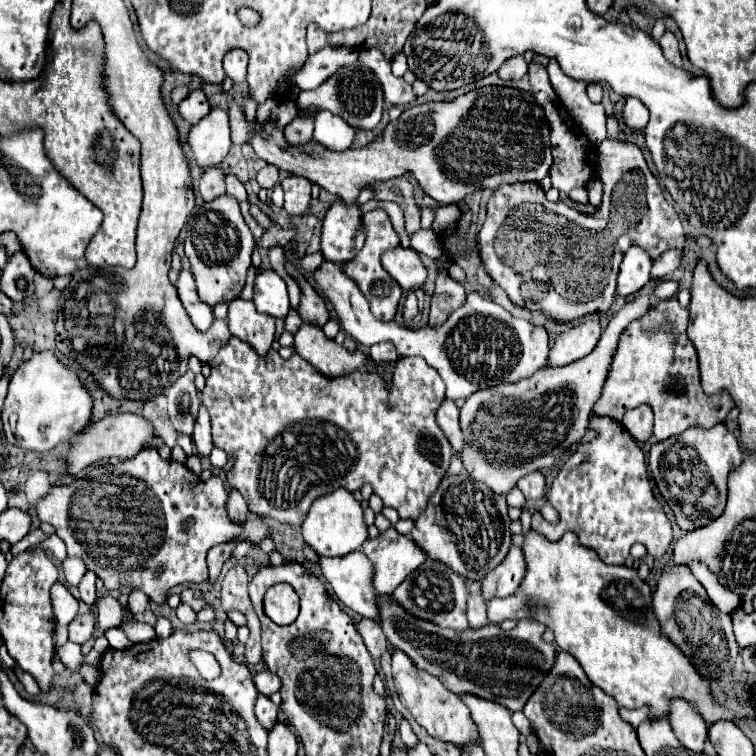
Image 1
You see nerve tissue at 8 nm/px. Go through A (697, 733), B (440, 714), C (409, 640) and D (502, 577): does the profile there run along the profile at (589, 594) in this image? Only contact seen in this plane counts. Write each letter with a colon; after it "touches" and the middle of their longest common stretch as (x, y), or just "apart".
A: touches (688, 703)
B: apart
C: touches (534, 621)
D: touches (518, 584)

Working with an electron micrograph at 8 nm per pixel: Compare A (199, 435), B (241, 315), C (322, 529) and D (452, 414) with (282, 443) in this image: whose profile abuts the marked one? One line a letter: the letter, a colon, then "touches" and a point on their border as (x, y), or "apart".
A: touches (210, 422)
B: touches (251, 346)
C: touches (324, 495)
D: touches (439, 426)

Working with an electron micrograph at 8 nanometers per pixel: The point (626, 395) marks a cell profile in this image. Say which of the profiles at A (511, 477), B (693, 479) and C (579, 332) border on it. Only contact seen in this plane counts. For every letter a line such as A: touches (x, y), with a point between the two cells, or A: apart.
A: touches (615, 355)
B: touches (691, 427)
C: apart

